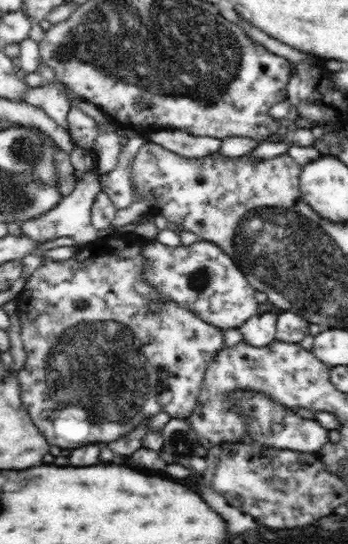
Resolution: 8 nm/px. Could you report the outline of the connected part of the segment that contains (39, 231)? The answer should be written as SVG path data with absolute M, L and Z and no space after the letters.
M96 170L79 174L74 187L70 188L52 209L20 224L22 233L32 240L36 240L38 244L57 237L71 237L75 244L90 246L97 239L96 229L90 223L90 209L96 195L103 191L99 178L100 174Z

